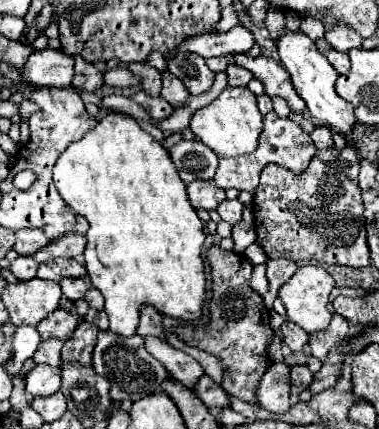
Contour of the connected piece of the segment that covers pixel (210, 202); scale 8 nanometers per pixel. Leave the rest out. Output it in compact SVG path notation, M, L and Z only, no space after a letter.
M195 181L191 185L187 185L187 193L189 193L189 201L195 209L217 209L217 205L225 199L225 191L219 189L215 185L215 181Z

